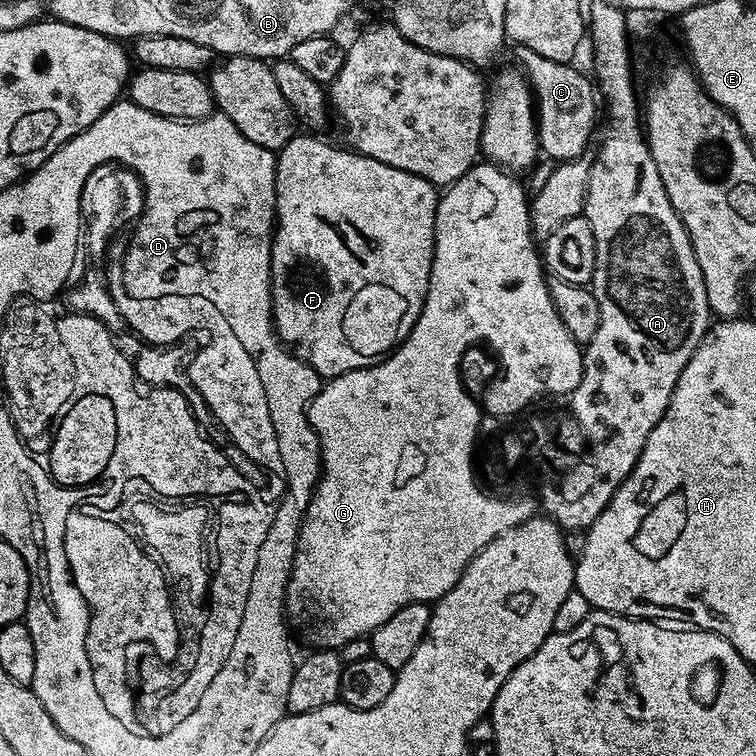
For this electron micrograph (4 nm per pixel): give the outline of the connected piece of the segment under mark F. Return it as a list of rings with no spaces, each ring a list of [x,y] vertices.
[[[297,134],[293,136],[291,142],[280,149],[276,158],[276,219],[274,221],[274,231],[272,233],[272,318],[276,335],[280,337],[280,343],[300,360],[305,360],[309,366],[319,374],[321,378],[331,378],[341,376],[350,370],[359,368],[369,368],[371,364],[378,364],[385,356],[393,350],[399,348],[400,343],[408,337],[410,330],[415,326],[416,320],[420,316],[420,311],[424,305],[424,299],[428,293],[428,283],[432,273],[432,255],[436,249],[436,205],[438,203],[438,188],[426,178],[418,178],[406,170],[398,170],[394,166],[386,166],[386,162],[378,162],[374,158],[366,158],[360,152],[354,152],[347,147],[335,148],[332,144],[327,144],[324,140],[319,140],[316,134]]]

